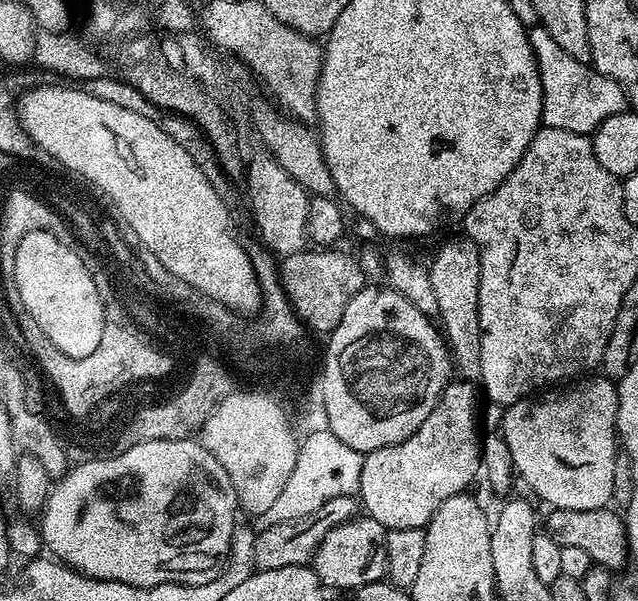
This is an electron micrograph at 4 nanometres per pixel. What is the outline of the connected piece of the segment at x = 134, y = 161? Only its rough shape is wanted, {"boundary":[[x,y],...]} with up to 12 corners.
{"boundary":[[39,84],[19,123],[112,197],[137,238],[225,308],[256,262],[153,116]]}

